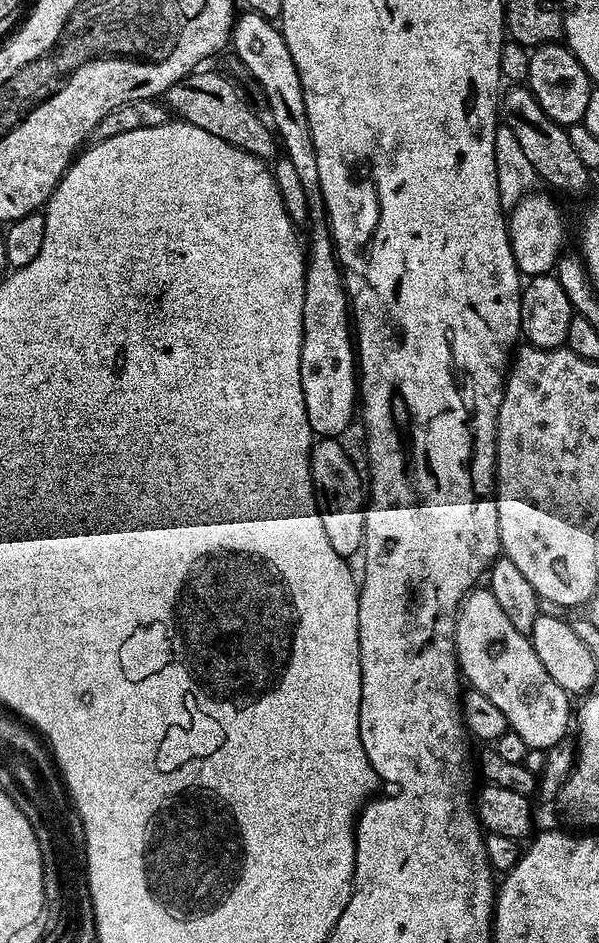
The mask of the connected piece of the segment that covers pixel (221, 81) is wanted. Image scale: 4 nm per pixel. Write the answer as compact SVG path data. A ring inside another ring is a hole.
M201 71L195 77L196 84L181 82L170 86L166 93L166 107L173 117L185 124L193 124L228 144L238 146L259 160L272 162L278 155L278 137L271 127L240 97L240 92L224 76L216 72ZM200 76L200 77L199 77Z

